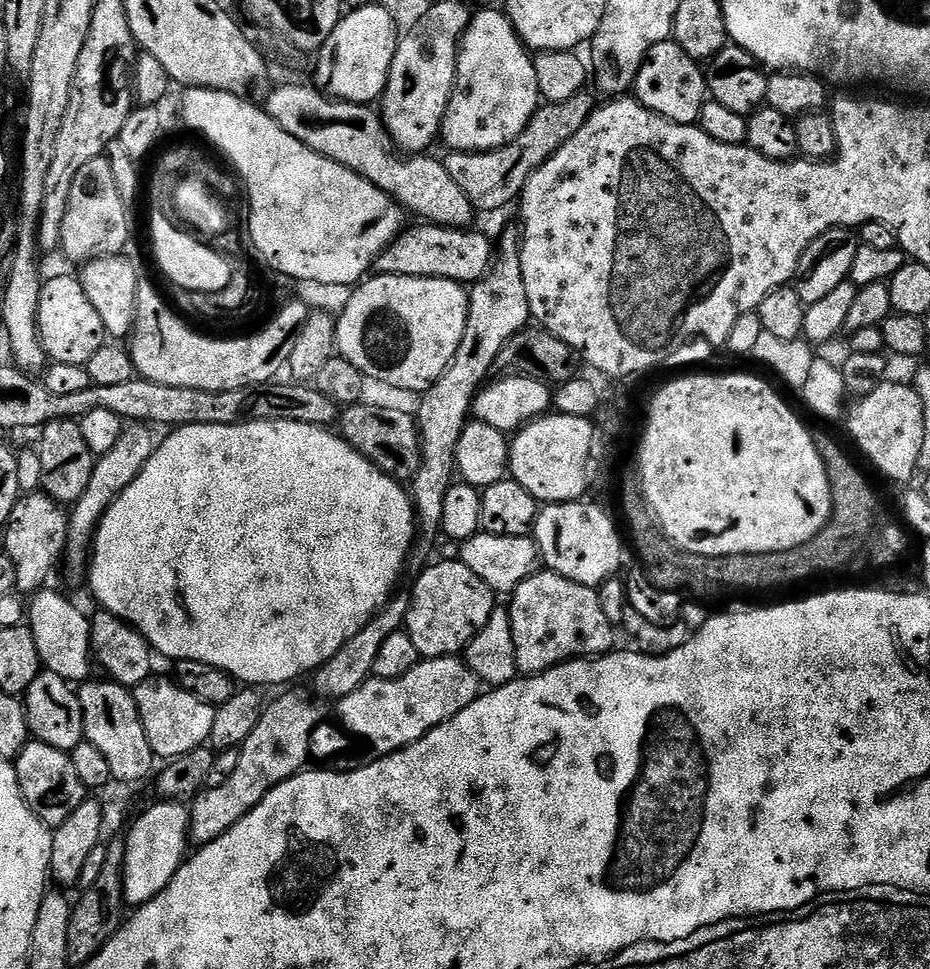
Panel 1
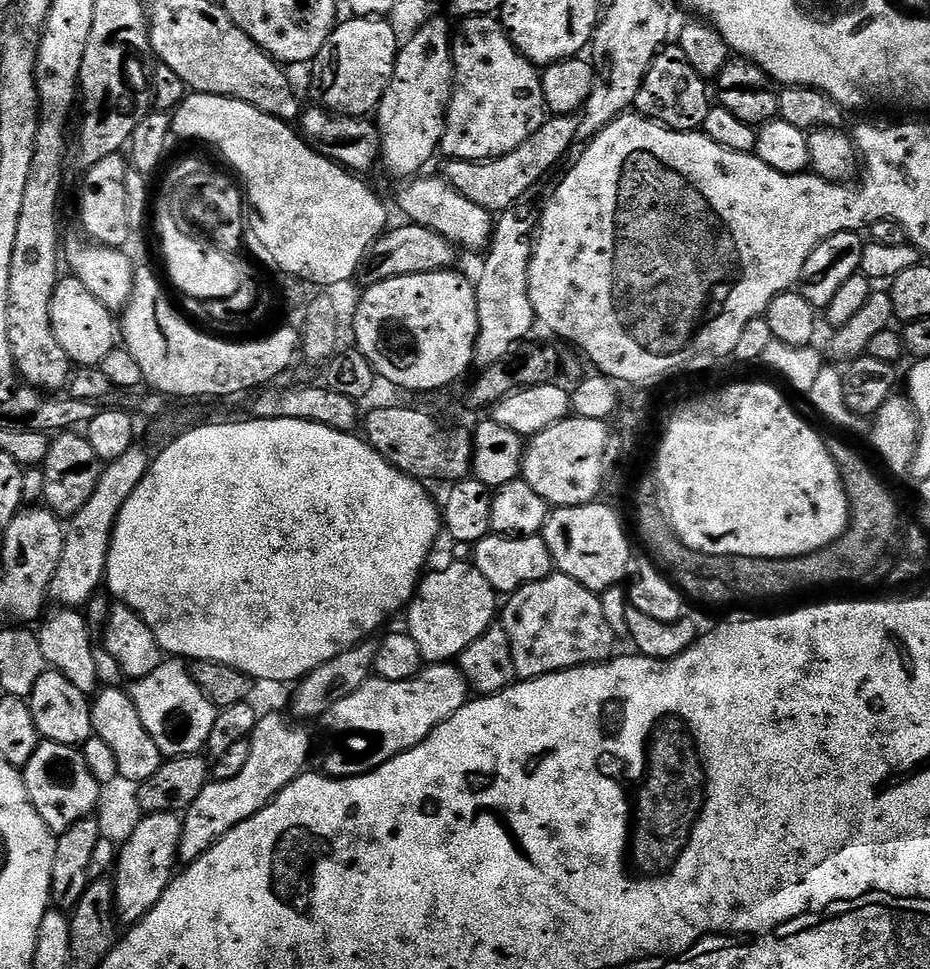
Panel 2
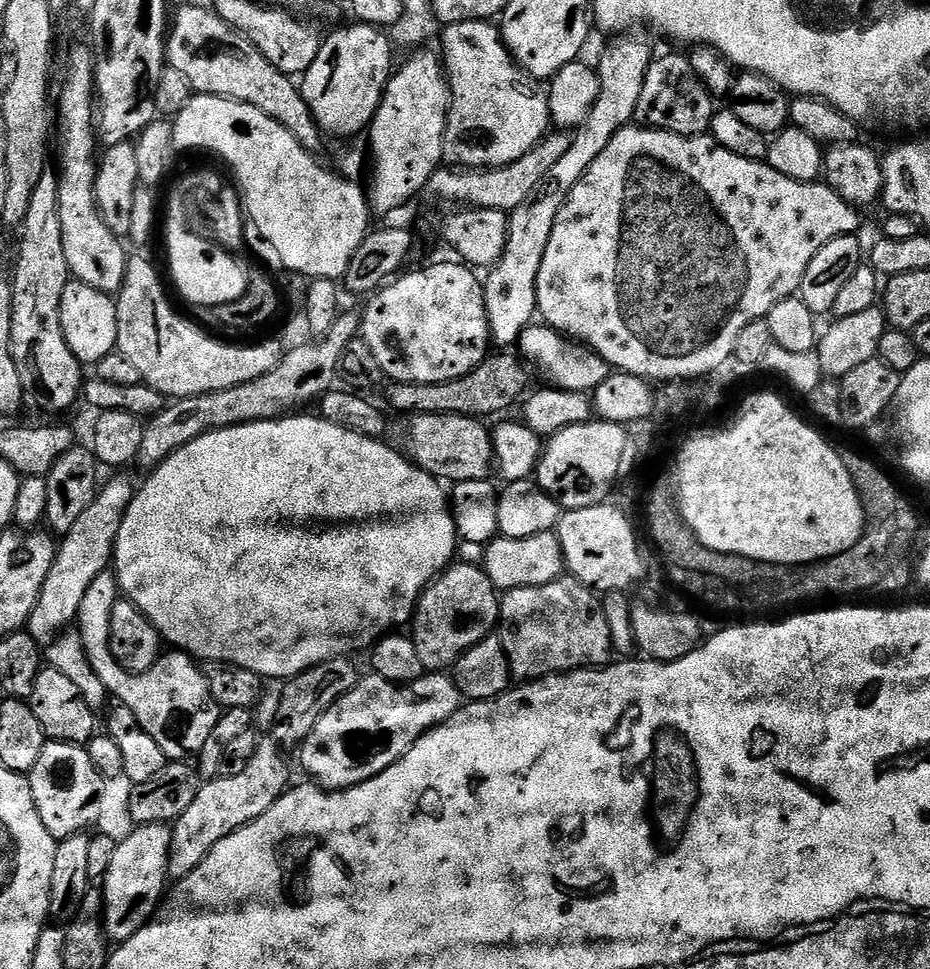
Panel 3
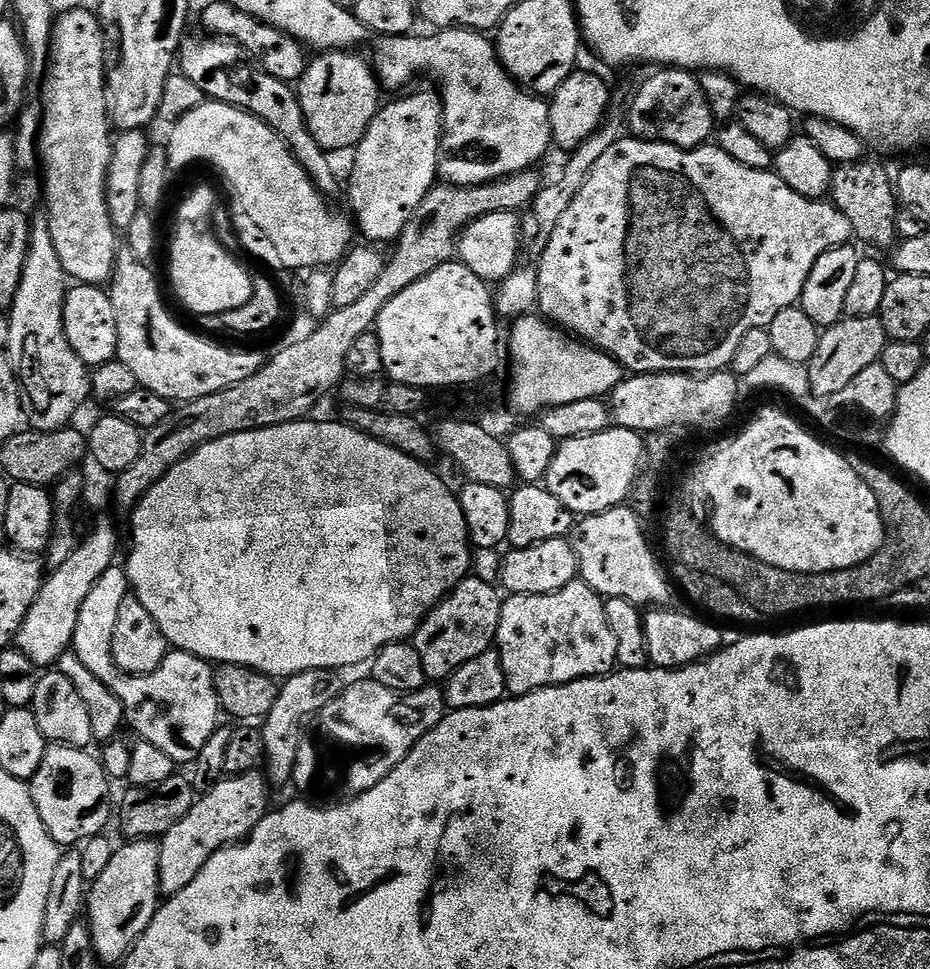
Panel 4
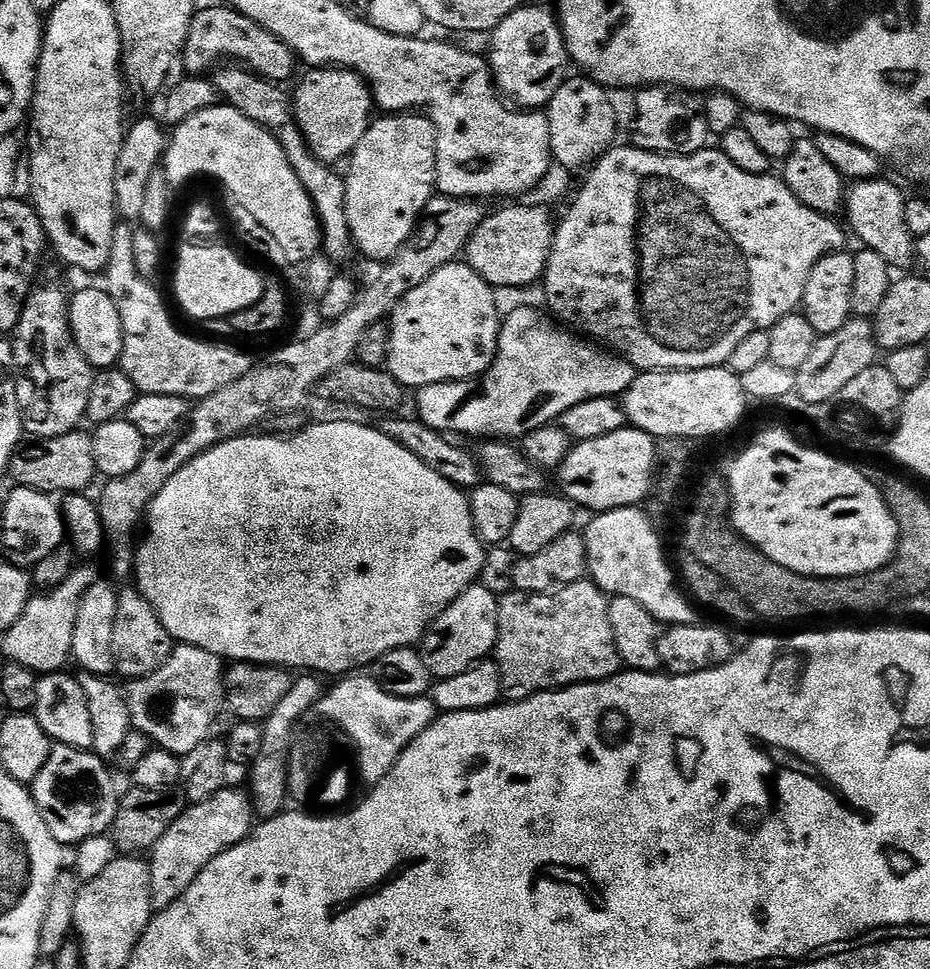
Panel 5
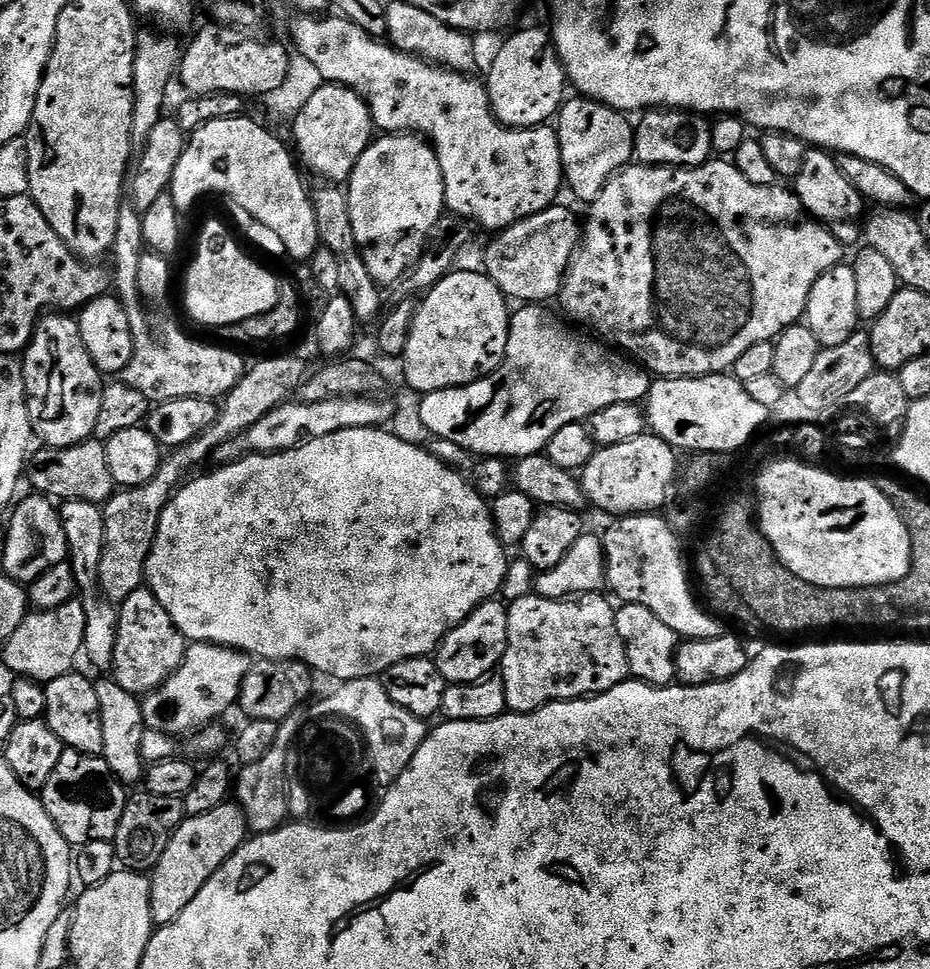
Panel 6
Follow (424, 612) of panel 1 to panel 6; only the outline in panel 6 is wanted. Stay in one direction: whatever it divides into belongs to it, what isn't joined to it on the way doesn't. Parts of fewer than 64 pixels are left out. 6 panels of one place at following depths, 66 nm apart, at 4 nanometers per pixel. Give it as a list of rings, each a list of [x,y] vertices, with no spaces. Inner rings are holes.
[[[496,598],[481,601],[471,613],[451,625],[440,637],[440,641],[434,649],[434,659],[436,668],[448,684],[472,682],[482,676],[489,675],[499,665],[502,641],[505,639],[508,629],[508,609],[503,603],[500,605],[498,601],[499,599]]]

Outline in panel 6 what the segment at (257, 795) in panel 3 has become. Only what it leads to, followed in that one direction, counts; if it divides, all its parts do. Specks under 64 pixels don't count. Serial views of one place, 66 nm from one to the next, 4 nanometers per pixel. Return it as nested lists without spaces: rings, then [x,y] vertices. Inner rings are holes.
[[[223,802],[197,816],[184,816],[150,872],[149,900],[153,925],[169,924],[198,894],[219,868],[239,850],[246,839],[244,813],[232,802]]]

